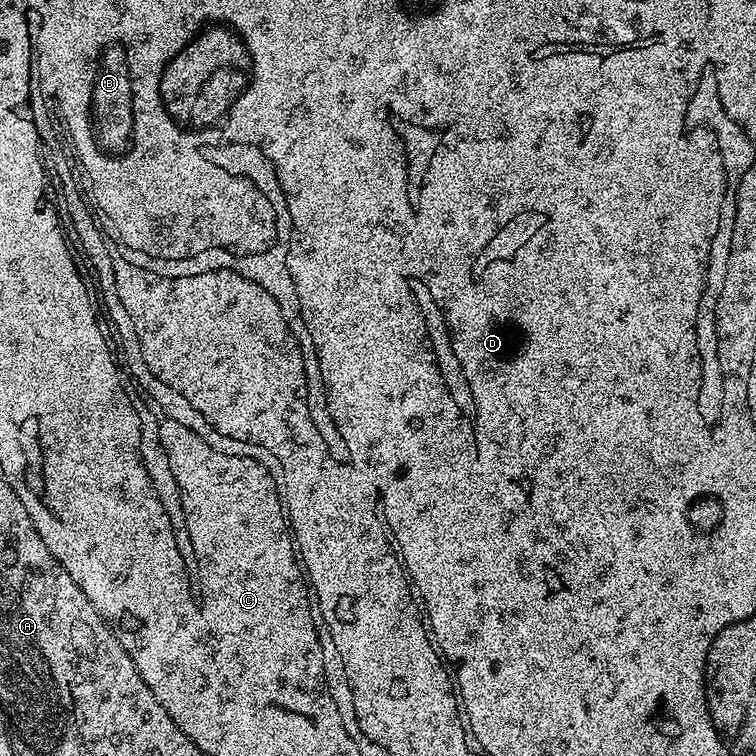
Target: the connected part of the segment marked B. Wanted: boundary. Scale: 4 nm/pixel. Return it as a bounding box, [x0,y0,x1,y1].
[80,36,136,162]

